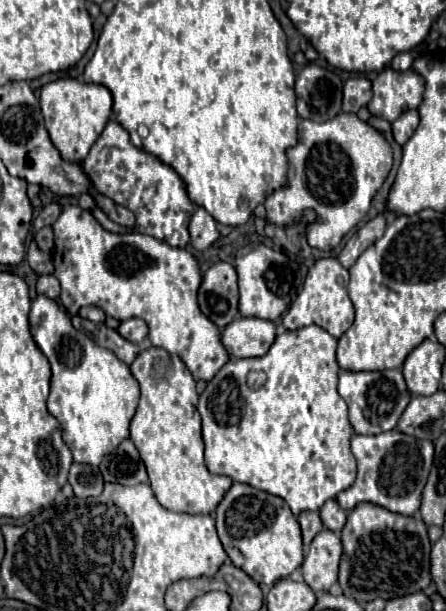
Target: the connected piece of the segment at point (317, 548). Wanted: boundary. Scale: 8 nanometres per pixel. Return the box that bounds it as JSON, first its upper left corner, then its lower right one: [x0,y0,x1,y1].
[301,529,341,591]

